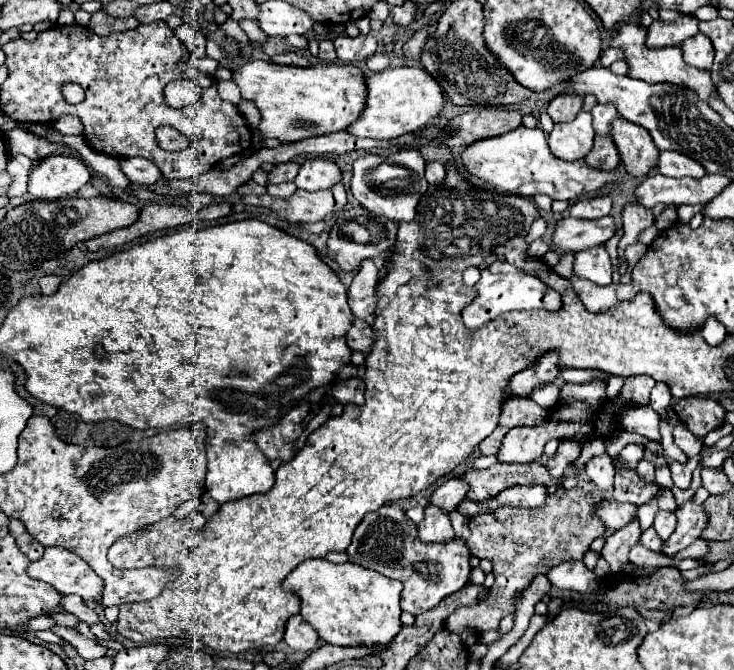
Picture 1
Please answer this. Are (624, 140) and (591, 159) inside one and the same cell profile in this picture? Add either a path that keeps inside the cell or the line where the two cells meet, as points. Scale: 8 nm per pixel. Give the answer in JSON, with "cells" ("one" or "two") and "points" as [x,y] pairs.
{"cells":"two","points":[[610,135],[613,139],[613,142],[615,143],[615,146],[617,147],[617,150],[619,151],[622,167]]}

